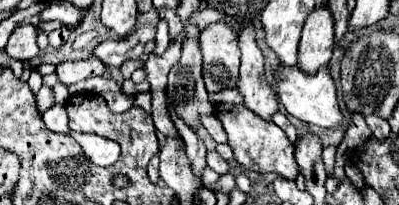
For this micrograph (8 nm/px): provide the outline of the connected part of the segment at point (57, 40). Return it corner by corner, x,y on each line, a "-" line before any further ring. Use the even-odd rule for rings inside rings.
64,26
64,30
55,30
49,35
49,45
51,45
51,47
61,47
61,45
69,39
69,36
70,31
67,26

